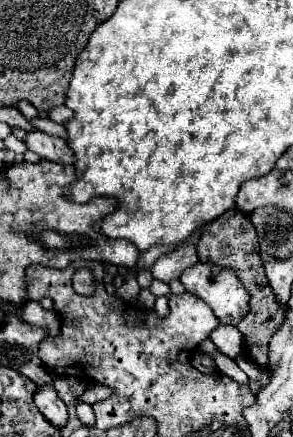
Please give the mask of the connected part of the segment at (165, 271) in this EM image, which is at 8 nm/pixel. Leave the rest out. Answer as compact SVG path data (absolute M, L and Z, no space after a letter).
M185 243L177 249L173 249L171 253L165 253L161 255L155 265L151 267L151 273L155 279L163 281L163 283L169 283L171 279L179 279L179 275L193 267L195 263L199 263L199 257L197 257L197 245L193 243Z

